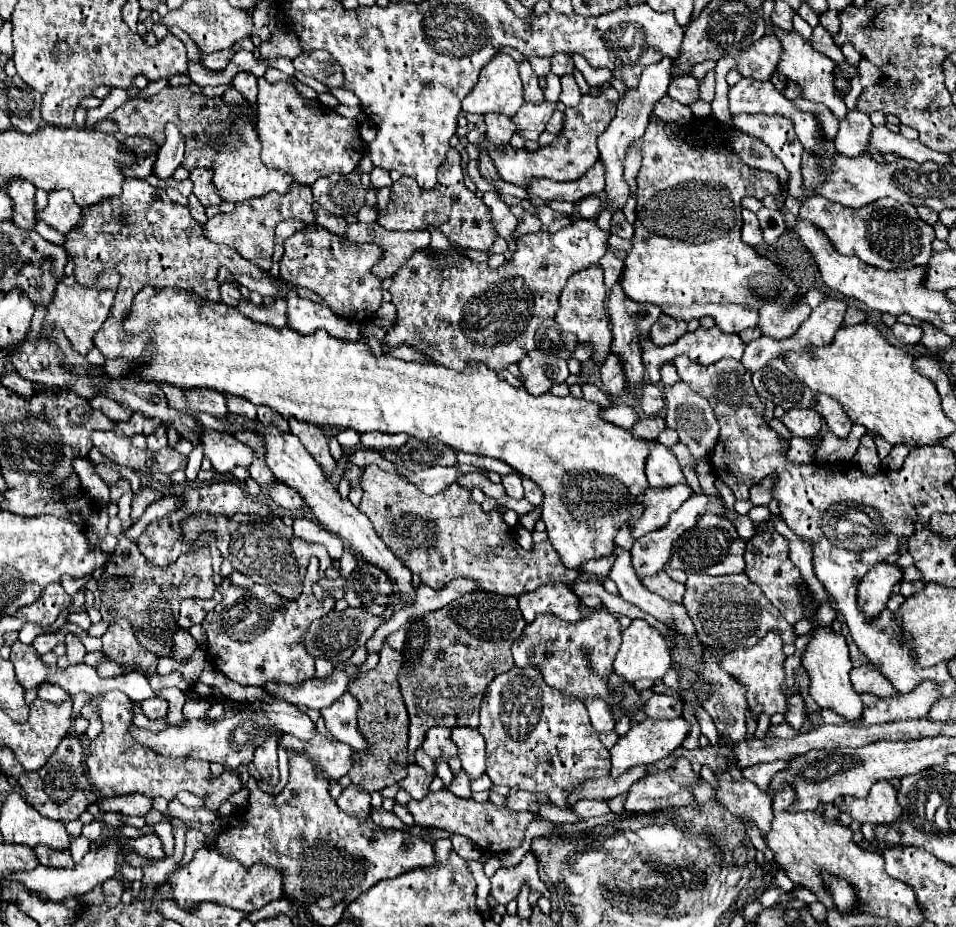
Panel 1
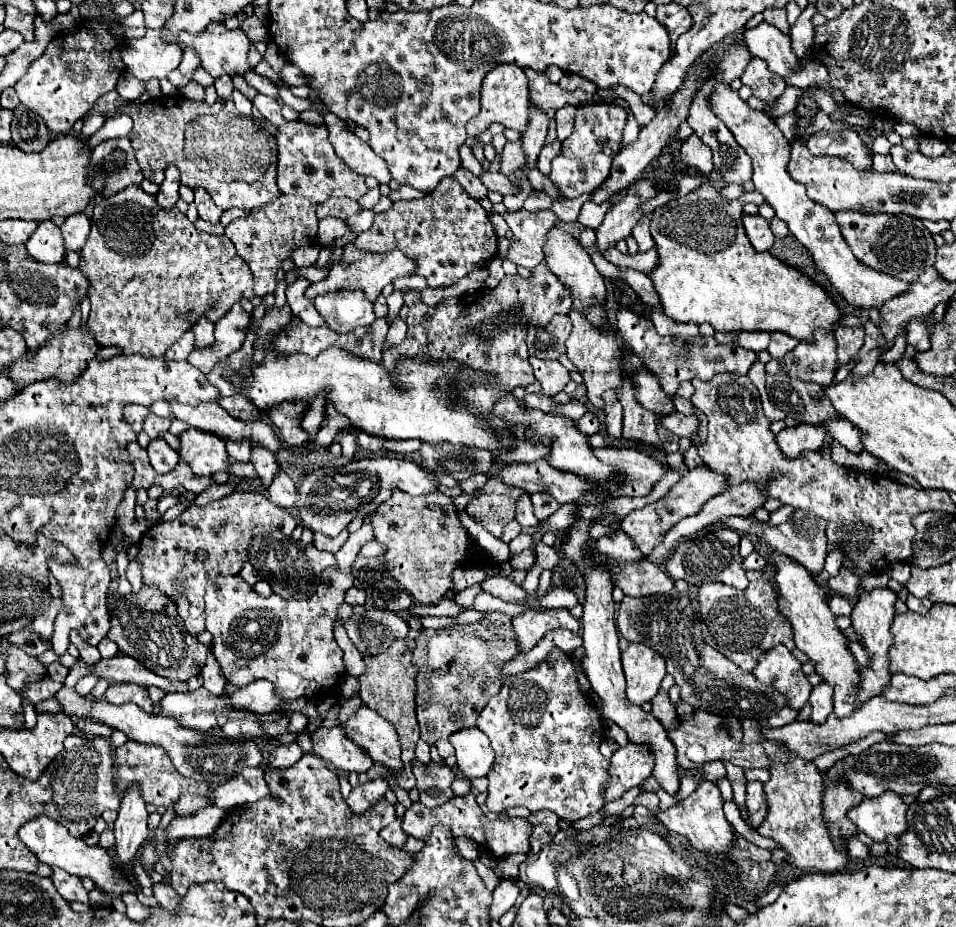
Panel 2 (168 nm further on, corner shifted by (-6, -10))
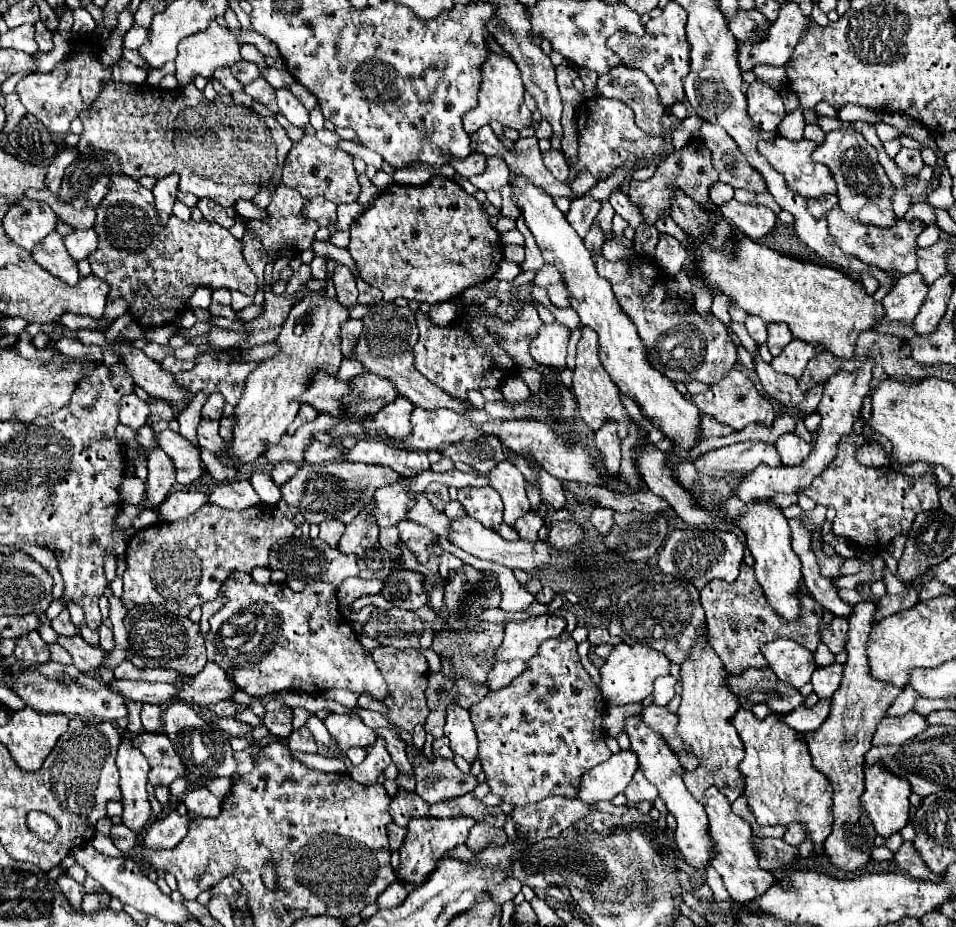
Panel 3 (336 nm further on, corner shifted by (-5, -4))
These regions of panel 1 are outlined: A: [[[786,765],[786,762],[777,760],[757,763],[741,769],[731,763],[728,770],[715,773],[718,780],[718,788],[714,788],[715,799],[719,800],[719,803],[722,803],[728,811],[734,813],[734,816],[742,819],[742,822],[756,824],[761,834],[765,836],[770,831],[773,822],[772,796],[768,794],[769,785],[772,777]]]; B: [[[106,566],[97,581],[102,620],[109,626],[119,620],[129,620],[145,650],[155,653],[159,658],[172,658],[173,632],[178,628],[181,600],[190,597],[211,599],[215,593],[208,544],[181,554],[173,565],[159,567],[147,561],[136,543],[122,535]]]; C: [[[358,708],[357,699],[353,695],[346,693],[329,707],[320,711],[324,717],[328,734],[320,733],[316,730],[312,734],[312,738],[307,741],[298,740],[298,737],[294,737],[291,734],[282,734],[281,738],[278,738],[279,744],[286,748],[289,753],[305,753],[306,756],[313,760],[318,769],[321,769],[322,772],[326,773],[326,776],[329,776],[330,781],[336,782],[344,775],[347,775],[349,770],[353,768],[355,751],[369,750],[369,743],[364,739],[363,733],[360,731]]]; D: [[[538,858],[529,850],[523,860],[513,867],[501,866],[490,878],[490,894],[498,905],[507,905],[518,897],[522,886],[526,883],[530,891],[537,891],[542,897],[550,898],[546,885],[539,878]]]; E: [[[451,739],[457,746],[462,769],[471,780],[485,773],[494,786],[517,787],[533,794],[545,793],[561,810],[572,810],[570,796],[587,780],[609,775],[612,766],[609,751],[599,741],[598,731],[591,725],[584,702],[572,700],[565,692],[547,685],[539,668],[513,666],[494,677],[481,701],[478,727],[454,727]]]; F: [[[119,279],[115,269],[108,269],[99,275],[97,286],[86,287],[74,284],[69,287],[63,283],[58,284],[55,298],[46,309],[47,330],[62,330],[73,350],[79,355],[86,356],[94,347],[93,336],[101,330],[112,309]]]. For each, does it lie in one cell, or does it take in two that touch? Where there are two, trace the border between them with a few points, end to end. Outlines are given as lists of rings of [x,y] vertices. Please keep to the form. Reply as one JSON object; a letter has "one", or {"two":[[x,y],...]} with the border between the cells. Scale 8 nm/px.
{"A":{"two":[[742,769],[740,772],[746,778],[767,792]]},"B":"one","C":{"two":[[327,734],[345,742],[355,750]]},"D":"one","E":{"two":[[476,727],[485,742],[485,772]]},"F":"one"}

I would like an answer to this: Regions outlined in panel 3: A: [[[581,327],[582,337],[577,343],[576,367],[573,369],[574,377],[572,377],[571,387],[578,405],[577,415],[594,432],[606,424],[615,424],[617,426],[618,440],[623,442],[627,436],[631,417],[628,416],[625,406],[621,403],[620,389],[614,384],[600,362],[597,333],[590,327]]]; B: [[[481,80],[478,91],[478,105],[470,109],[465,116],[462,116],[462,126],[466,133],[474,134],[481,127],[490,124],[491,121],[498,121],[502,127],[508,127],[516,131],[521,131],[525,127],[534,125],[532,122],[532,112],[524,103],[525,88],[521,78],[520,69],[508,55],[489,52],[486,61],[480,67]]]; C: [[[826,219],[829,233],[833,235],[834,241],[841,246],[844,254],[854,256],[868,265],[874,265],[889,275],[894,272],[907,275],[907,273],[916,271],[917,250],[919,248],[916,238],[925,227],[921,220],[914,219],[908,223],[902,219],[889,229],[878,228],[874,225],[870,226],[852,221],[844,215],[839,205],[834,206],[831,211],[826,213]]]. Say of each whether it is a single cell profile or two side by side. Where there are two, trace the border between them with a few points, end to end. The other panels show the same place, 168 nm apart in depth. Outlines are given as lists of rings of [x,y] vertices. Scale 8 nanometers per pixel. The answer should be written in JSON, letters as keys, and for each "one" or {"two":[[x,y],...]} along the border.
{"A":"one","B":"one","C":"one"}

